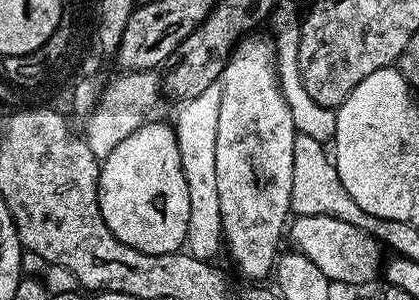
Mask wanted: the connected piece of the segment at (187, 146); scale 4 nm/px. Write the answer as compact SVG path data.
M222 85L205 88L201 96L184 98L175 110L173 129L181 152L181 164L189 188L189 228L186 253L202 262L211 262L224 249L221 199L217 197L217 116L221 113Z

